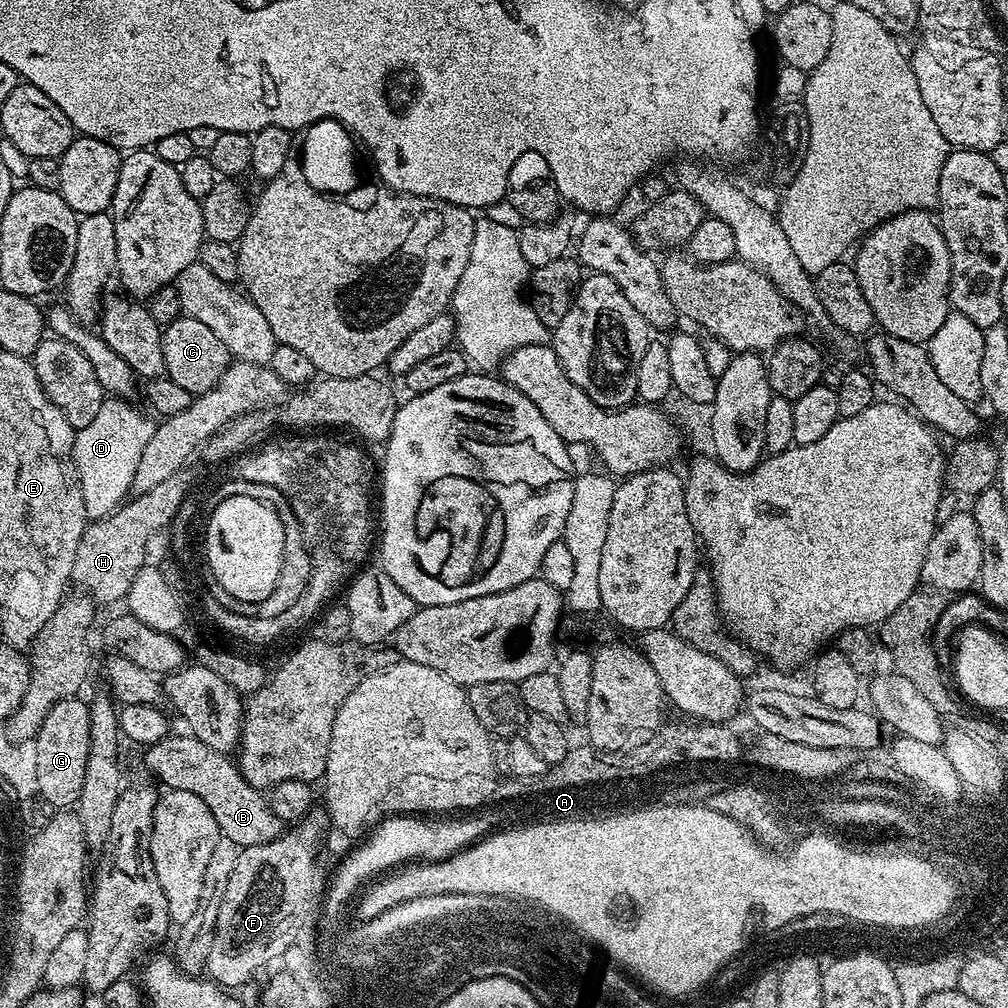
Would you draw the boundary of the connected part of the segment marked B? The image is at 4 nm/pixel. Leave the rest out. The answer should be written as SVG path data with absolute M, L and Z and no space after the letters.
M169 735L167 740L153 744L145 751L148 753L144 760L149 770L165 784L163 787L198 794L198 798L206 802L210 814L214 814L214 822L218 822L221 837L231 840L239 849L262 846L283 836L286 831L285 821L280 820L274 810L270 810L267 795L246 782L237 761L231 755L210 750L210 746L206 746L206 742L196 736L183 735Z

